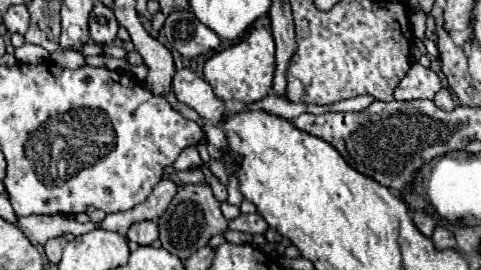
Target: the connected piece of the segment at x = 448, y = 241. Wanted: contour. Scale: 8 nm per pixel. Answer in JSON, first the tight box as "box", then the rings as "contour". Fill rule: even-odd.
{"box":[432,226,456,250],"contour":[[[438,226],[432,234],[432,240],[434,240],[434,246],[438,250],[444,250],[444,248],[456,248],[456,238],[450,230],[446,230],[444,226]]]}

